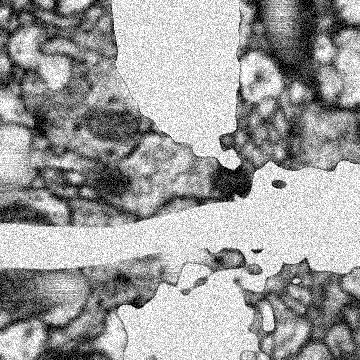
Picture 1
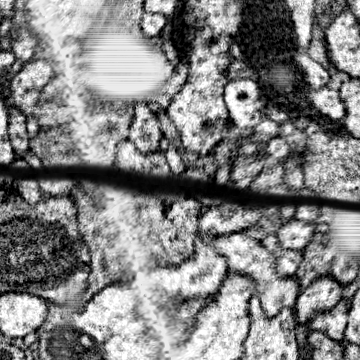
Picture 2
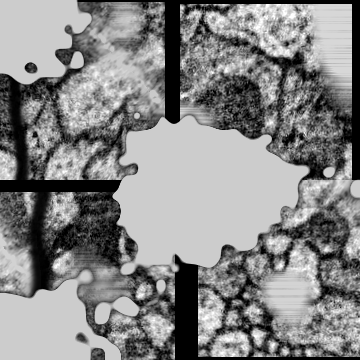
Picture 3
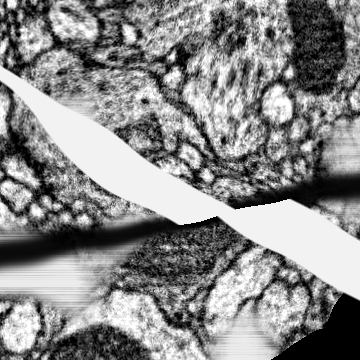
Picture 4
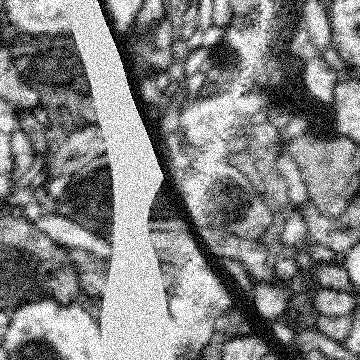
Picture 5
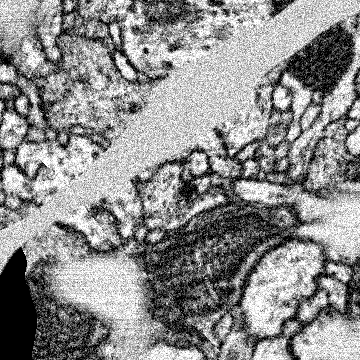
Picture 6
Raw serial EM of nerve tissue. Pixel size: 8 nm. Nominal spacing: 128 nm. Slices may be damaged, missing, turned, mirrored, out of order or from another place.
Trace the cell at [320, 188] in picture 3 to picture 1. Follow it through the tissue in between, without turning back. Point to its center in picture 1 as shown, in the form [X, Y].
[56, 69]

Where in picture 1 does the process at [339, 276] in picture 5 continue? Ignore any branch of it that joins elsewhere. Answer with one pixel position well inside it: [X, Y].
[337, 338]

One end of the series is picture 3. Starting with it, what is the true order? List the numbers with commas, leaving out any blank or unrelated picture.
3, 6, 4, 1, 2, 5

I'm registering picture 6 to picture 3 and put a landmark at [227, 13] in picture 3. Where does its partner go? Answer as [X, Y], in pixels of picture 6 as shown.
[35, 186]

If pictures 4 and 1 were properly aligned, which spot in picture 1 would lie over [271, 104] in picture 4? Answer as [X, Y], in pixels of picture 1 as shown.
[256, 68]

